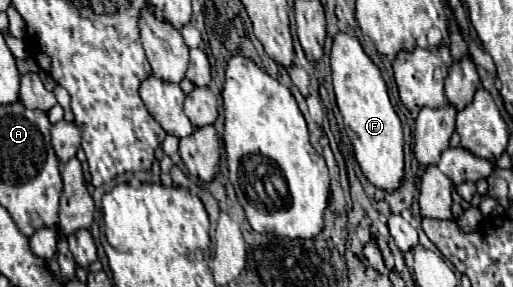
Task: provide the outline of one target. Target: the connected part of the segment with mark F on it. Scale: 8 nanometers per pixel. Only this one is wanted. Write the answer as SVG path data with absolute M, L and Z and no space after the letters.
M342 31L334 37L330 63L332 63L332 83L336 93L336 105L346 123L346 133L352 145L356 145L354 155L356 155L356 161L360 163L362 173L368 177L370 183L374 183L380 189L392 191L394 187L400 187L400 181L404 177L402 123L390 103L388 89L378 67L364 53L358 39Z

